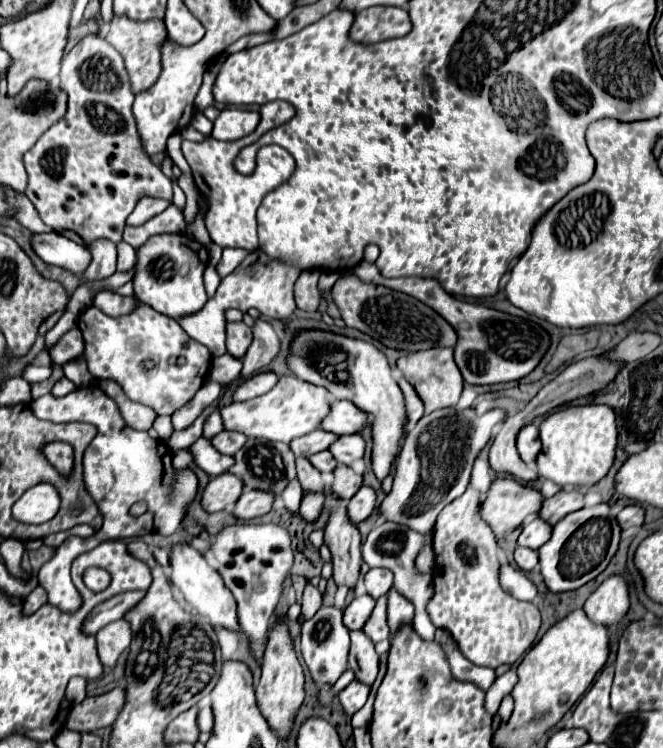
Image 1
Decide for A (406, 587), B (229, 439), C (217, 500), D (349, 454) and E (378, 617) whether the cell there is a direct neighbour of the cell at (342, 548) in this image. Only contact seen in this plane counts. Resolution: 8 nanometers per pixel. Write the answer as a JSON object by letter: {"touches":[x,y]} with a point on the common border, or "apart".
{"A":{"touches":[361,551]},"B":"apart","C":"apart","D":"apart","E":"apart"}

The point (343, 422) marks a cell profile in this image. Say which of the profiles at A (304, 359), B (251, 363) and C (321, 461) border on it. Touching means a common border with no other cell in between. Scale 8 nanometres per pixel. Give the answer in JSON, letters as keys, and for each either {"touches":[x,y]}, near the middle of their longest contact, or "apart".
{"A":{"touches":[355,406]},"B":"apart","C":"apart"}

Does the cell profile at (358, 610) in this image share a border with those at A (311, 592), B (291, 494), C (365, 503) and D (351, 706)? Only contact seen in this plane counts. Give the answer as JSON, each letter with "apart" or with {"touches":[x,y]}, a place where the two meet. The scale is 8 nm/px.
{"A":"apart","B":"apart","C":"apart","D":"apart"}

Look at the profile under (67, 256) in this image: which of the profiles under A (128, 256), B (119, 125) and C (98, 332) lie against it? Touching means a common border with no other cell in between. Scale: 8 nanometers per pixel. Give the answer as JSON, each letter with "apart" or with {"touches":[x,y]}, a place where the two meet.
{"A":"apart","B":{"touches":[70,239]},"C":"apart"}

